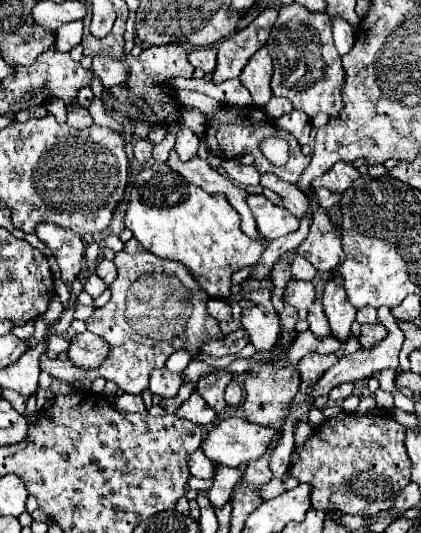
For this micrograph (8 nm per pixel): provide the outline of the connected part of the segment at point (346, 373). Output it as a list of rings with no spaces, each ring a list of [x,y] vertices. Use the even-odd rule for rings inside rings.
[[[378,308],[377,315],[380,324],[382,324],[382,326],[386,328],[386,332],[388,332],[386,338],[384,338],[378,346],[374,346],[374,348],[370,348],[370,350],[358,350],[358,352],[354,352],[354,354],[340,356],[340,358],[338,358],[338,364],[332,366],[332,368],[328,368],[328,370],[322,374],[322,378],[318,378],[318,382],[312,386],[310,398],[328,396],[332,388],[336,388],[336,386],[340,386],[340,384],[344,384],[344,382],[356,382],[356,380],[362,380],[362,378],[370,378],[370,376],[372,376],[374,372],[378,372],[378,370],[396,368],[396,366],[398,366],[398,352],[400,352],[400,348],[402,348],[402,344],[404,344],[404,332],[398,328],[398,324],[396,324],[396,320],[392,318],[392,312],[390,312],[388,308]]]

